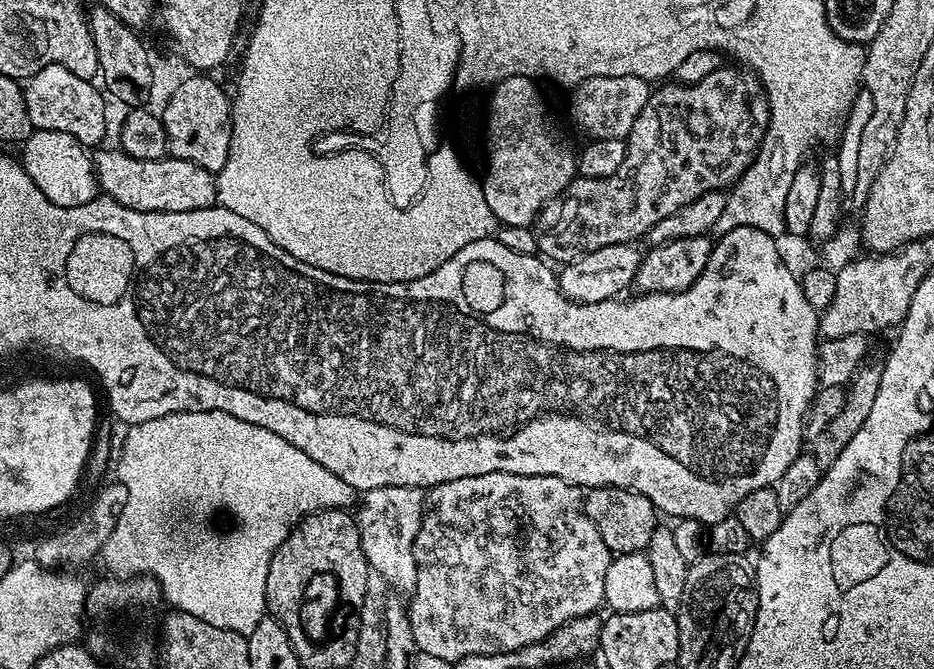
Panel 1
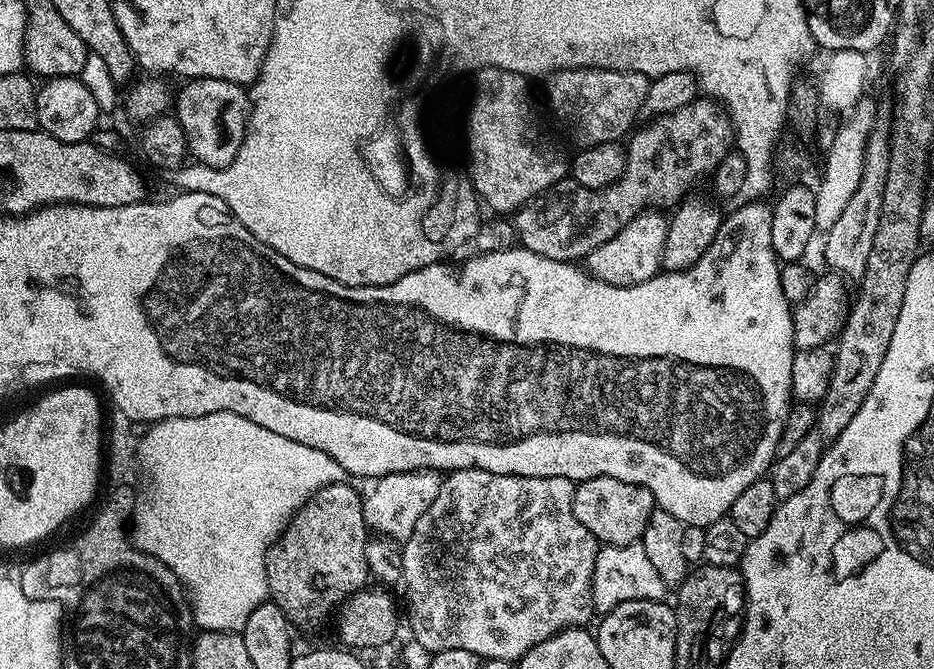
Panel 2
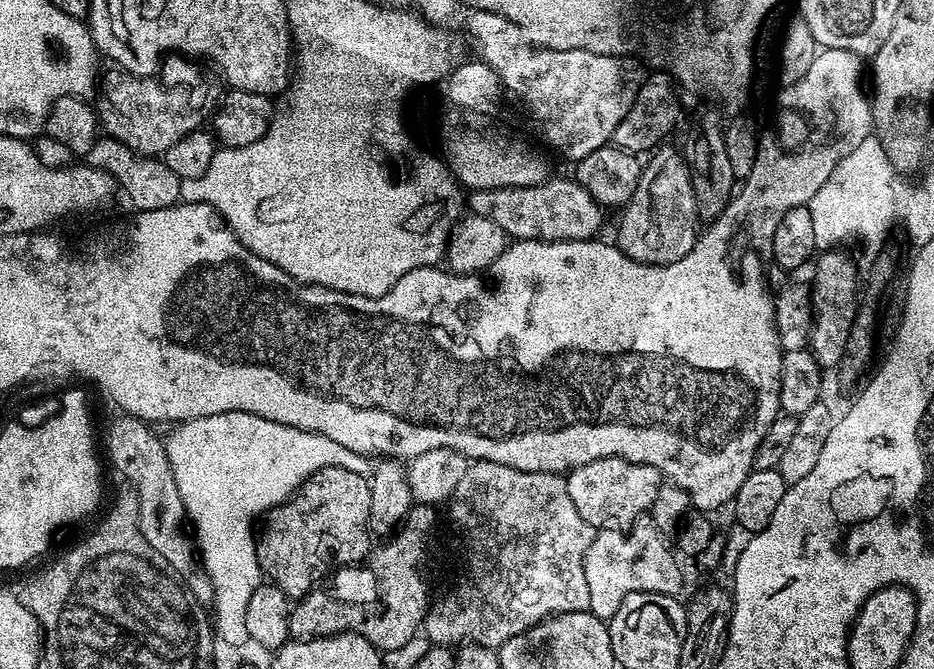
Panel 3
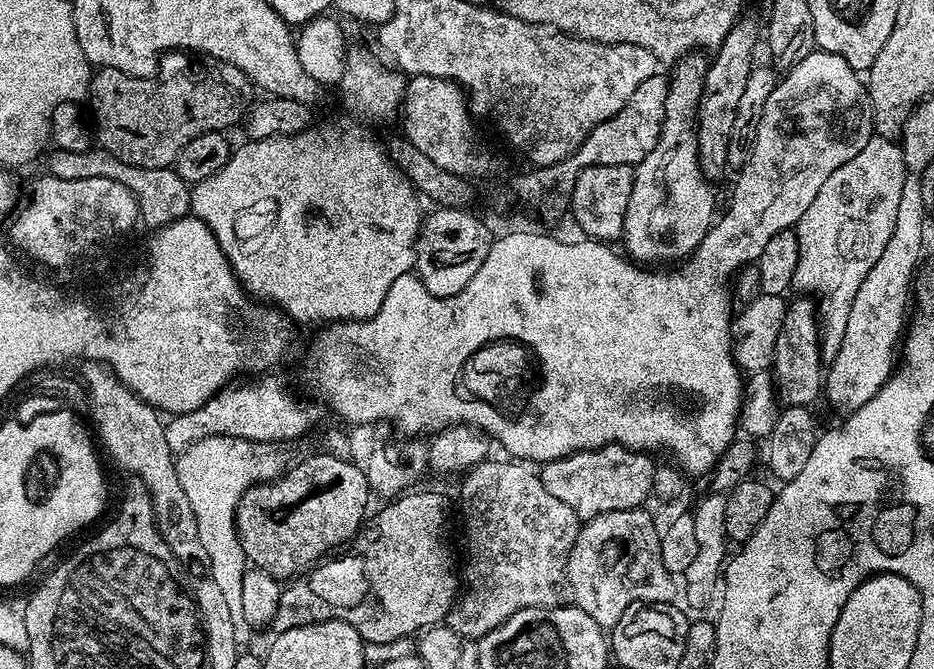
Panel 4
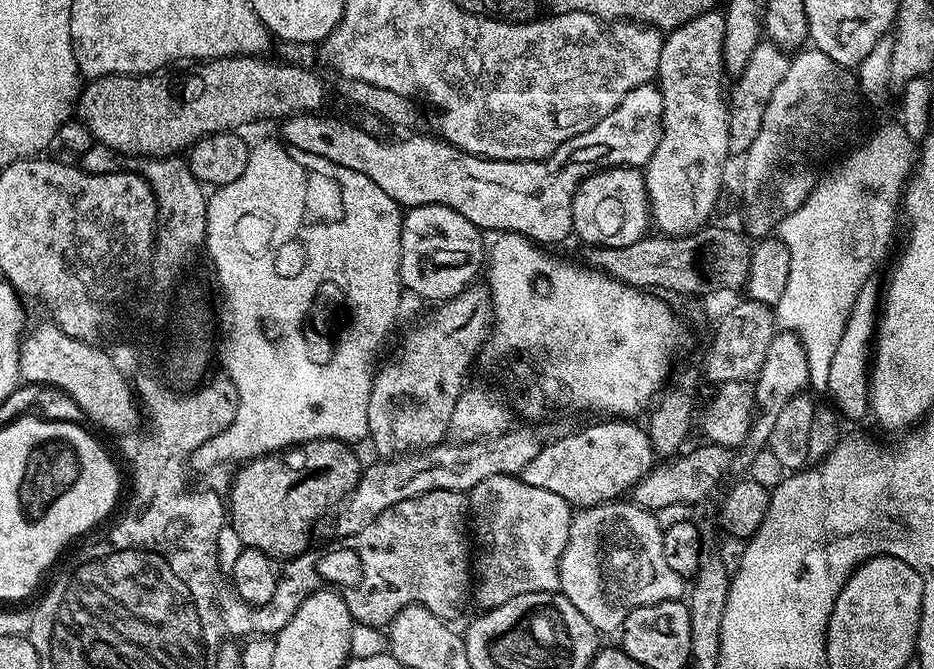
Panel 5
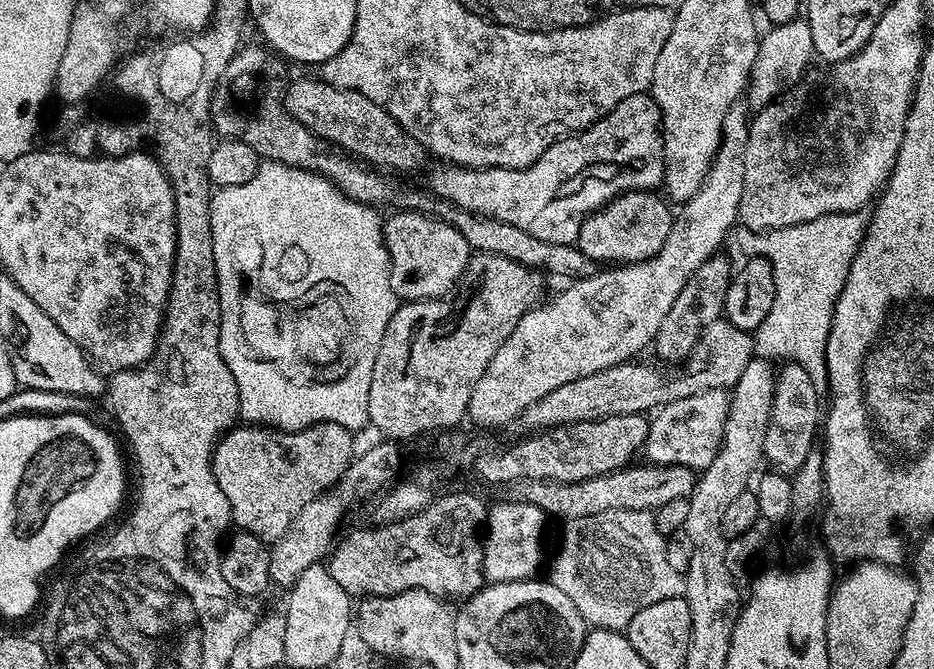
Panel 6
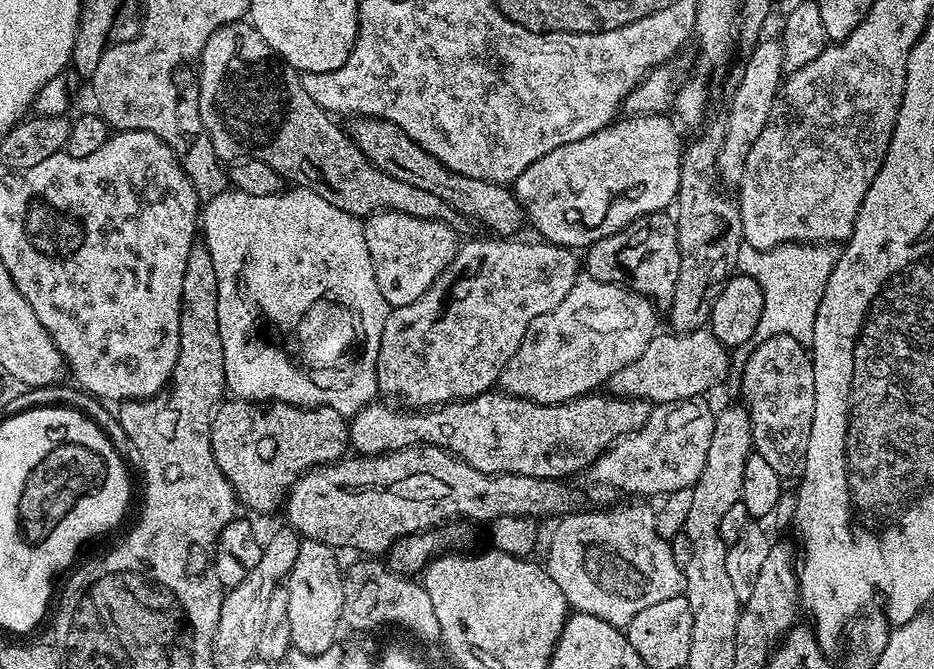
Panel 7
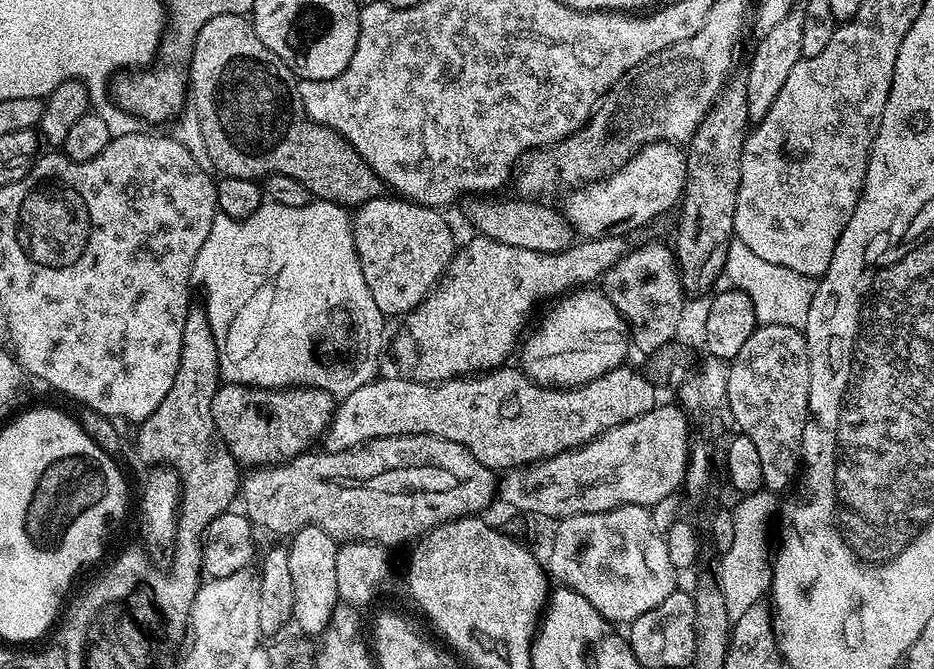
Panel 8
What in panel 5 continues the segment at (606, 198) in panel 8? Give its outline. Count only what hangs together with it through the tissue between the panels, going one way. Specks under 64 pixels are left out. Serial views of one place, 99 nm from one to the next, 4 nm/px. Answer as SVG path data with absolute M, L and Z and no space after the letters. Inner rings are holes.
M655 83L638 86L638 90L630 90L622 102L602 122L590 126L582 134L570 138L558 150L554 150L547 160L484 160L469 152L459 152L447 140L434 136L408 136L404 141L396 140L386 144L377 136L364 132L355 123L347 124L344 120L334 120L325 114L299 112L296 116L287 117L279 125L279 135L283 143L291 148L306 150L306 154L314 154L318 158L326 158L338 166L346 166L346 170L354 170L358 174L366 174L374 186L394 198L401 209L417 208L423 204L446 206L450 210L458 210L466 222L476 228L487 230L492 234L516 232L520 236L540 246L560 244L572 231L572 203L578 186L587 178L603 168L639 168L643 169L648 160L658 150L660 135L664 129L664 107L662 94Z

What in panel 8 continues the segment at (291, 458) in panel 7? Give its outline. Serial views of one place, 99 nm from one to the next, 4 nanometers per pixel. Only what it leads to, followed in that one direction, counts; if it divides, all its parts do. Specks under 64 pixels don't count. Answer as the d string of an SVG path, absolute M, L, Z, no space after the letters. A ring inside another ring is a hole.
M221 383L212 399L214 426L220 432L230 454L241 465L249 464L255 470L265 466L275 466L302 456L313 447L328 431L328 424L336 412L337 397L326 390L297 386L295 388L254 388L251 384Z

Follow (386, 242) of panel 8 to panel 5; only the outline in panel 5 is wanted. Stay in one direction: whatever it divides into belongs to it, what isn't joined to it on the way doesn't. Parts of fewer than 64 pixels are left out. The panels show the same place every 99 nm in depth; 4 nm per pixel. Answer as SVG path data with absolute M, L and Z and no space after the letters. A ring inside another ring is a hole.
M437 204L409 208L400 221L400 282L416 296L431 302L454 298L481 275L486 264L486 244L476 228L458 210Z

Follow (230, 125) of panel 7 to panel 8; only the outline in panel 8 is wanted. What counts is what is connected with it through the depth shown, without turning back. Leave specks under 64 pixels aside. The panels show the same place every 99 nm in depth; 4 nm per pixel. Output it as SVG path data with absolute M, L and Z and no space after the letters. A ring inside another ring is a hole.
M218 14L218 18L210 18L210 22L206 22L206 26L202 26L202 30L198 30L196 39L190 45L190 51L192 51L192 61L188 64L188 72L186 68L186 84L190 89L190 108L192 104L193 110L196 111L196 120L200 123L200 140L204 143L205 154L208 155L209 161L207 160L207 163L220 176L233 176L234 178L255 181L257 178L263 178L272 174L286 174L290 178L302 182L302 186L309 188L315 199L330 200L333 204L339 204L341 206L359 206L371 200L377 200L379 196L385 195L386 185L384 181L380 180L378 174L374 174L374 170L370 170L368 163L339 134L333 132L332 129L324 128L321 124L314 124L307 118L299 118L300 120L296 120L295 114L288 108L268 108L264 112L264 104L295 105L298 97L293 84L294 77L292 71L280 61L278 54L274 54L268 49L266 42L262 42L262 38L258 38L256 27L253 26L248 16Z

